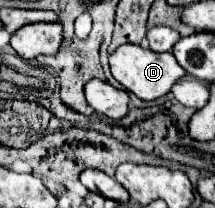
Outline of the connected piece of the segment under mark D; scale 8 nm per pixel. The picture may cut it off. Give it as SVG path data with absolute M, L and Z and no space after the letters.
M125 44L119 46L111 56L109 56L109 66L113 78L129 92L133 92L141 100L157 100L165 94L171 92L171 86L185 76L185 70L177 64L175 56L171 52L153 52L145 50L137 44Z

